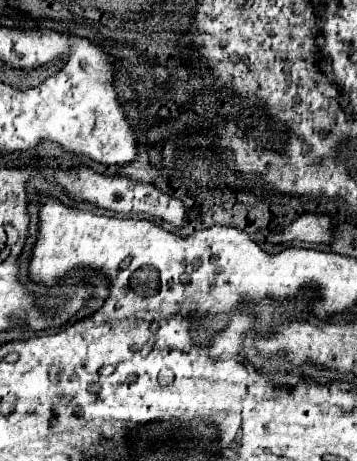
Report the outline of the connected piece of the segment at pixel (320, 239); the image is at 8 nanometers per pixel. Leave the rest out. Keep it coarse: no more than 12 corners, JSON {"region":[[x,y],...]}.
{"region":[[301,215],[273,243],[329,243],[331,219]]}

